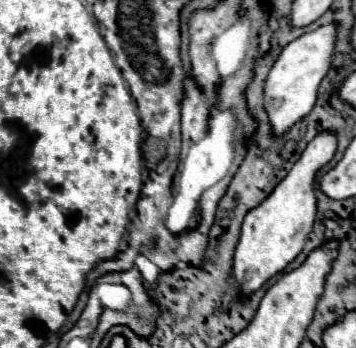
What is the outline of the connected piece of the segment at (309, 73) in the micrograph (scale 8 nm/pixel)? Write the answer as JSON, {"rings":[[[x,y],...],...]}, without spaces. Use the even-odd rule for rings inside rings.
{"rings":[[[336,23],[318,27],[316,31],[304,33],[292,43],[288,43],[272,65],[268,79],[264,83],[264,107],[272,123],[274,135],[284,135],[298,119],[306,117],[316,103],[318,85],[332,65],[332,51],[336,47]]]}

